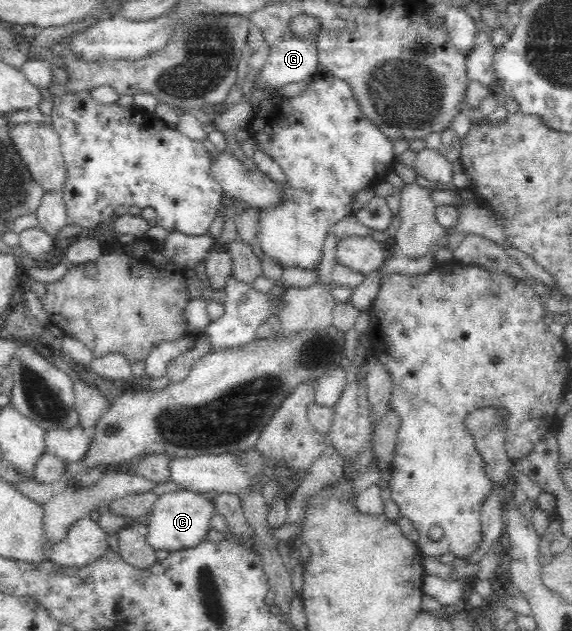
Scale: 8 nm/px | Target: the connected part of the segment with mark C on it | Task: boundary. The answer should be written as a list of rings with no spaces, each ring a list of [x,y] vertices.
[[[180,489],[157,496],[156,503],[147,516],[147,538],[154,549],[169,552],[190,549],[206,540],[211,530],[210,519],[216,515],[216,503],[212,496],[202,492]]]

